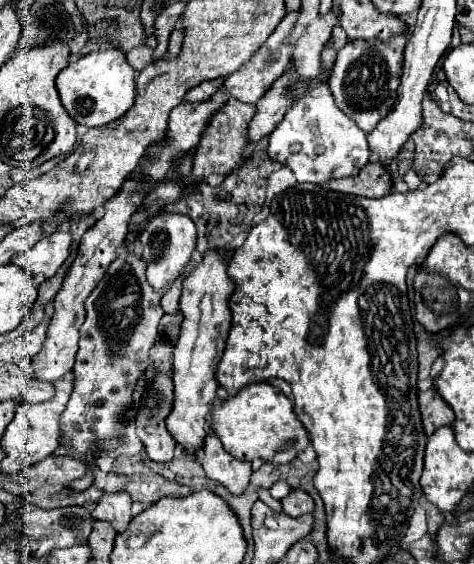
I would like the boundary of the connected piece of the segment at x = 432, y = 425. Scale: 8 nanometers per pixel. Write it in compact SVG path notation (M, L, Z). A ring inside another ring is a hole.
M430 387L428 391L418 393L420 401L420 413L422 413L422 423L426 435L432 435L438 427L442 425L452 425L454 423L454 411L450 411L450 405L442 401L436 387Z

